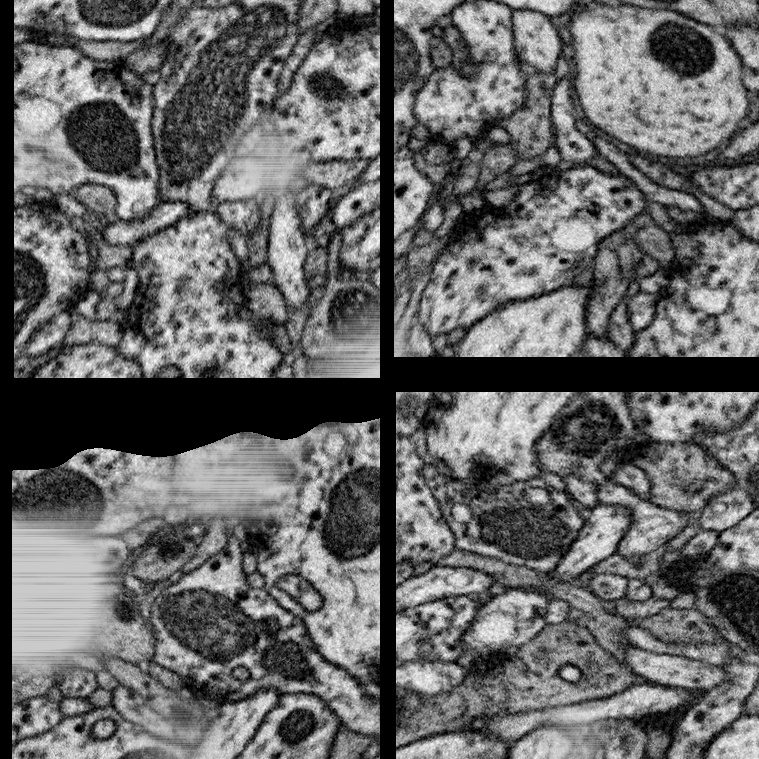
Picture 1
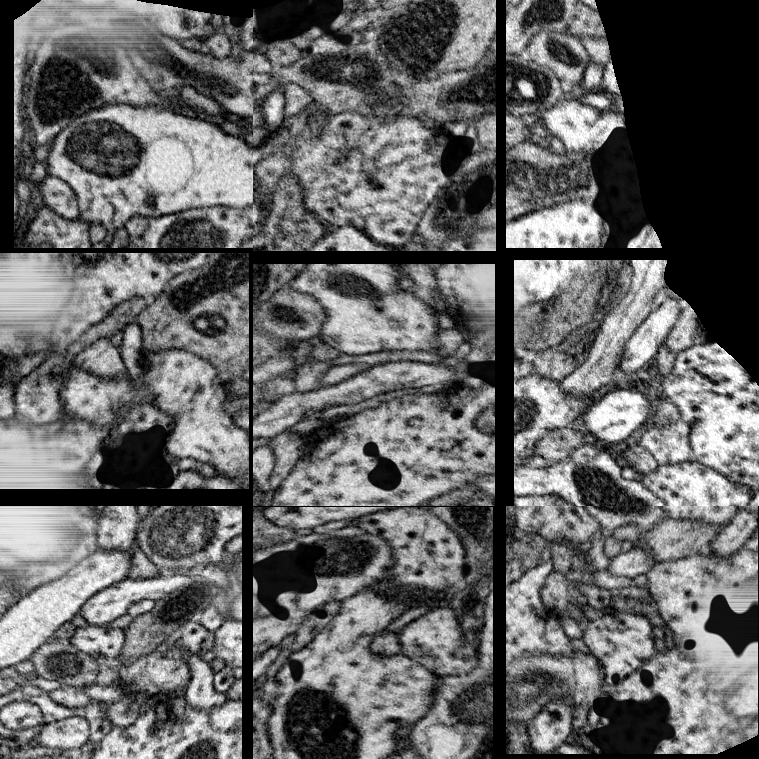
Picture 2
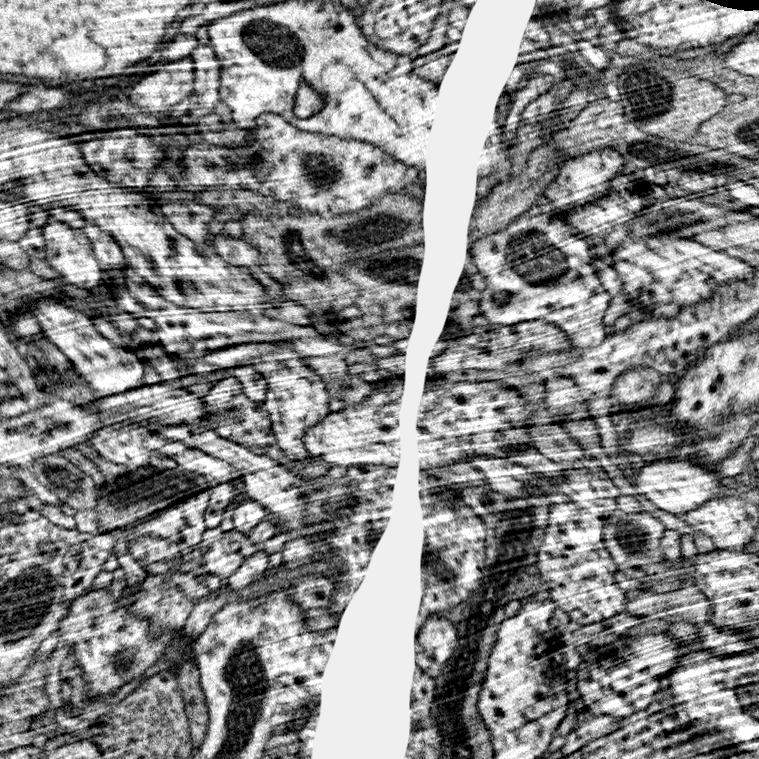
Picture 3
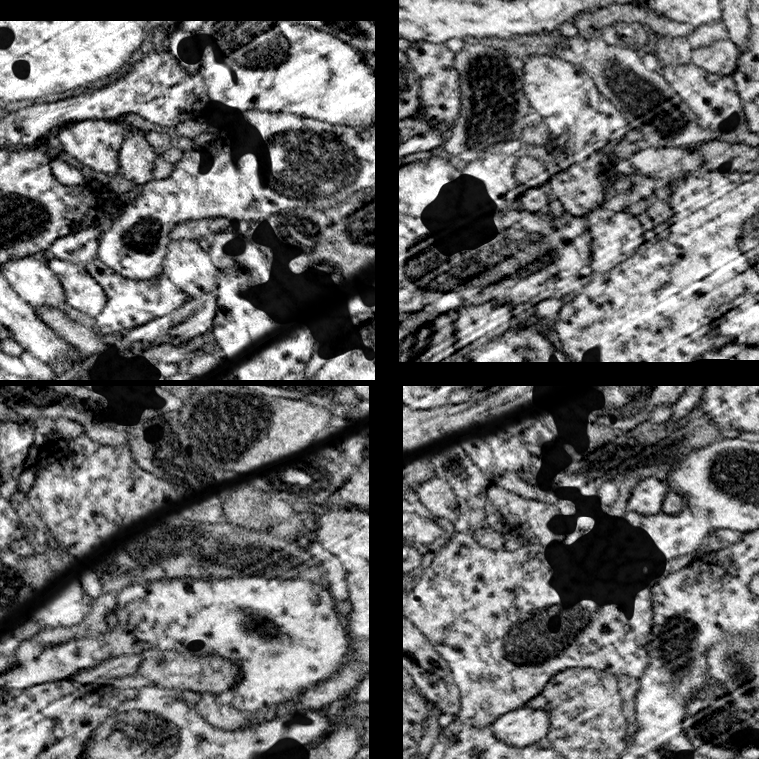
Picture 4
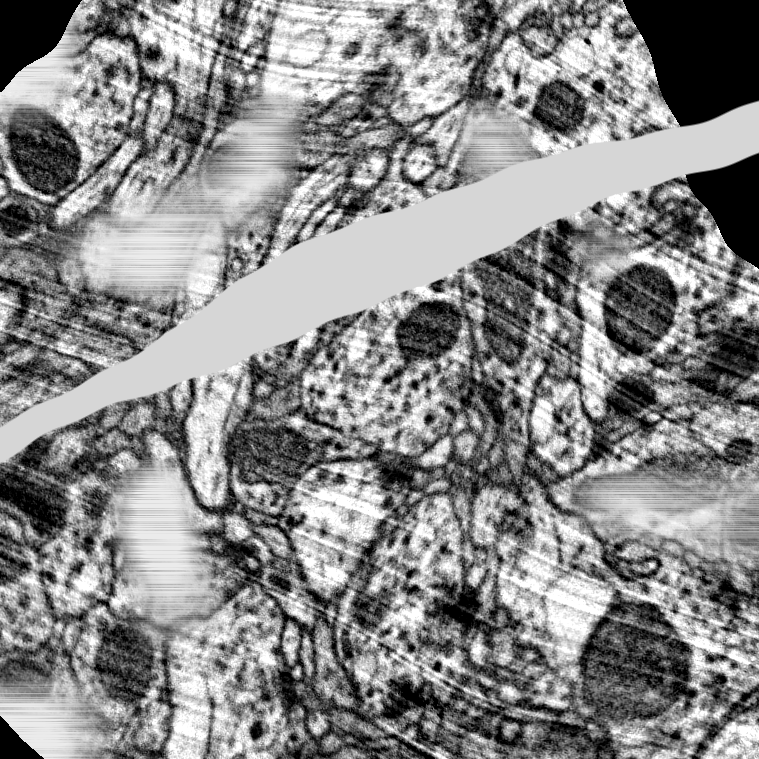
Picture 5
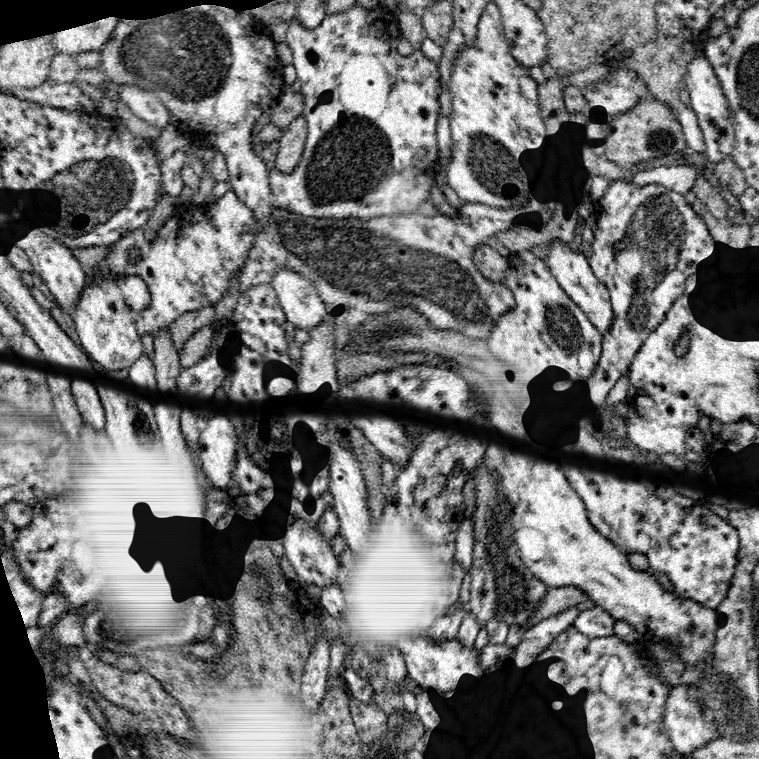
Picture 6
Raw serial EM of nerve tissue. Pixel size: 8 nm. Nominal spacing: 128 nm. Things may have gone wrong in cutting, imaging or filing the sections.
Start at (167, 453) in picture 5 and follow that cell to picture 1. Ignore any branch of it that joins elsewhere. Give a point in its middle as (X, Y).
(654, 527)

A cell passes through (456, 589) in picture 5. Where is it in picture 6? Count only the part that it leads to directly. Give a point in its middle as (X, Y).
(625, 500)

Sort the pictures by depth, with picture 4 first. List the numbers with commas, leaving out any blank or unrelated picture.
4, 2, 3, 6, 1, 5

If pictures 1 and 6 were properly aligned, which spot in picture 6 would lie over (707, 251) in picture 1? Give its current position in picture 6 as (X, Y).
(662, 663)

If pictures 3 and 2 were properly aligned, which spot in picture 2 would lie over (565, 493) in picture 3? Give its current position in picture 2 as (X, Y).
(535, 474)

